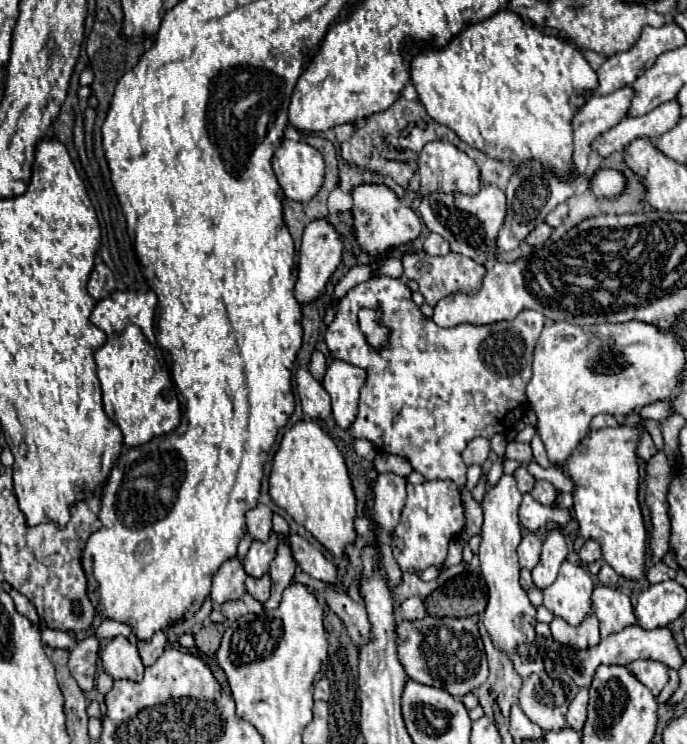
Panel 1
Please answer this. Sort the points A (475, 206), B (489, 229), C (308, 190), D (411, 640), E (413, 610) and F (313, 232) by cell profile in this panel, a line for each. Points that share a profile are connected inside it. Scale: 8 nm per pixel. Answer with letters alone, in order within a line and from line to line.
A B
C
D
E
F

